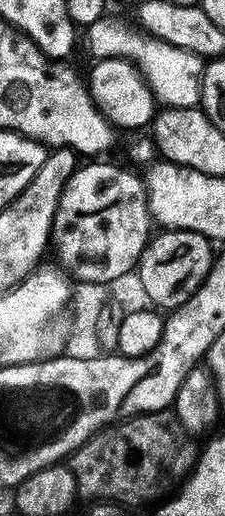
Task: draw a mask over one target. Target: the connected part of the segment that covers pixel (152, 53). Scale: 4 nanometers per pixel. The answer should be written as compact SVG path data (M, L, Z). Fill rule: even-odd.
M105 16L94 20L86 28L88 50L93 59L127 58L144 76L145 82L152 89L155 101L169 106L200 106L200 76L204 73L205 63L199 54L178 48L169 42L153 37L152 34L127 26L116 18ZM136 29L136 30L135 30Z

